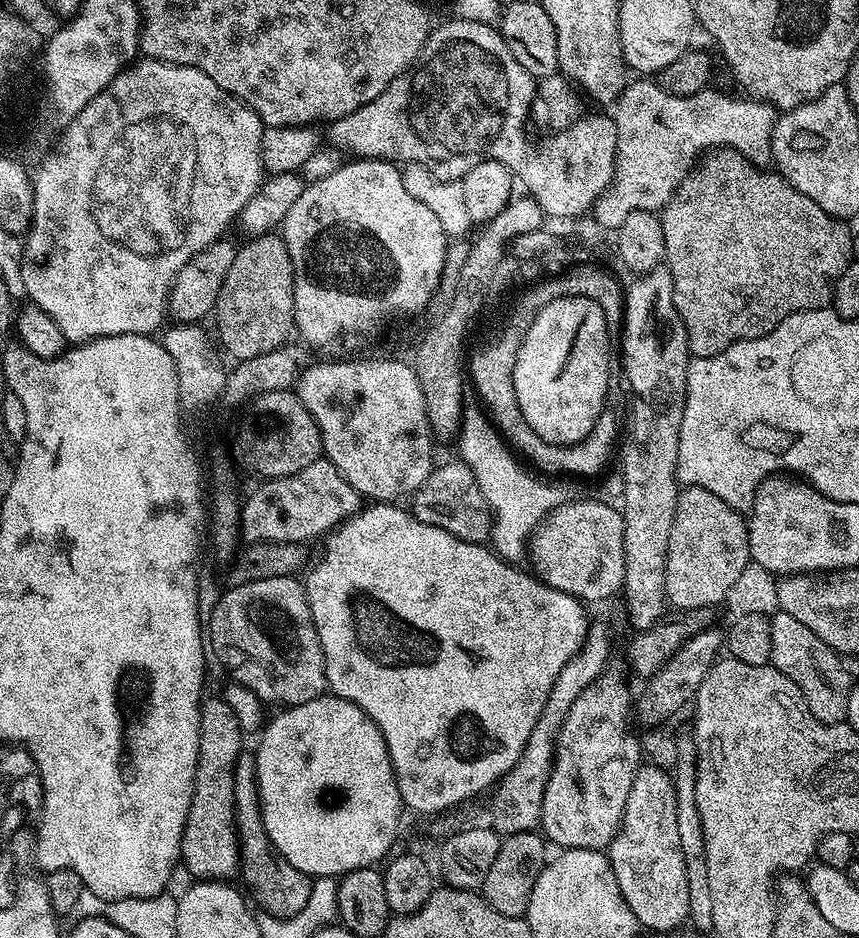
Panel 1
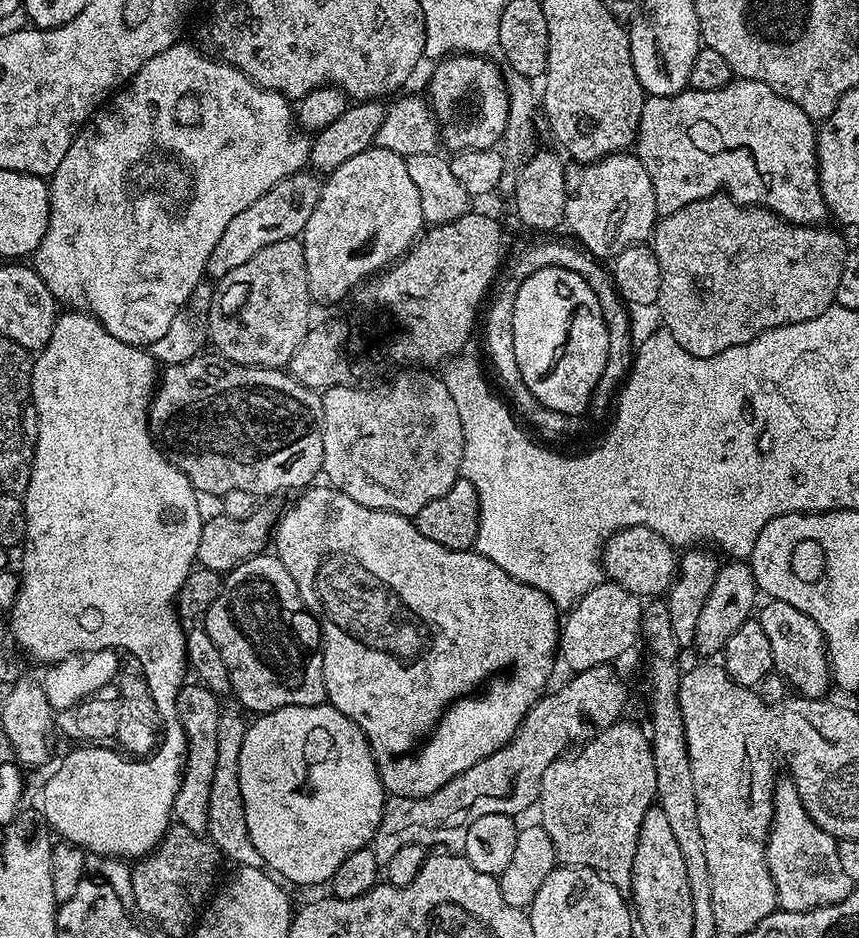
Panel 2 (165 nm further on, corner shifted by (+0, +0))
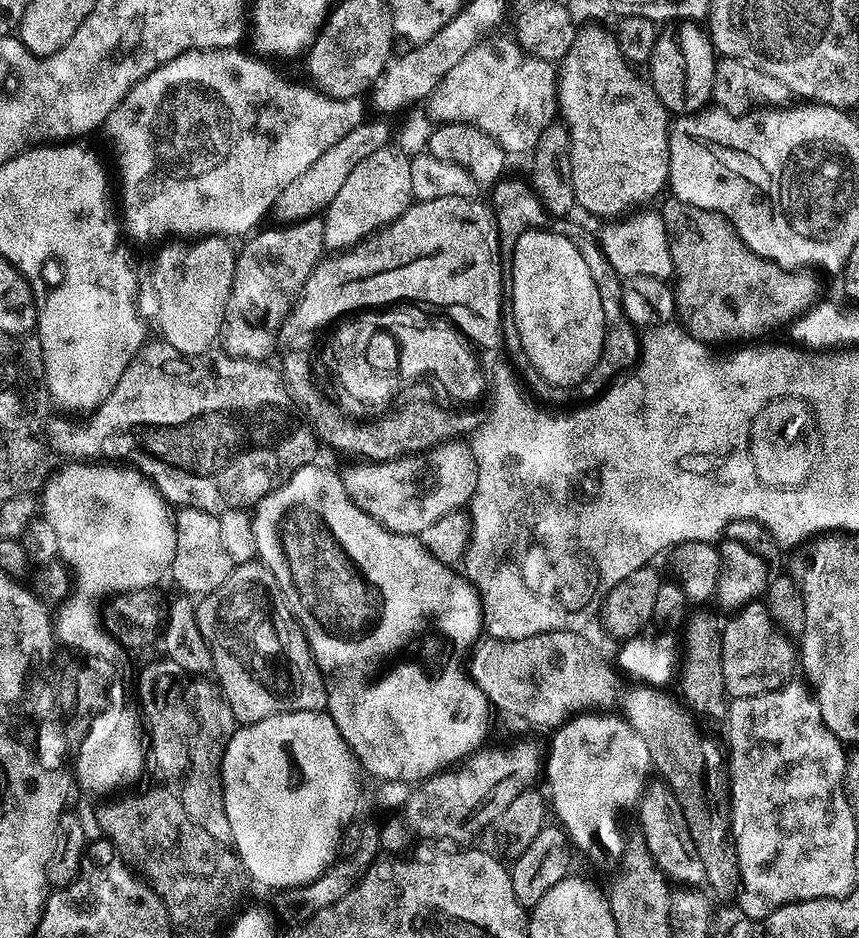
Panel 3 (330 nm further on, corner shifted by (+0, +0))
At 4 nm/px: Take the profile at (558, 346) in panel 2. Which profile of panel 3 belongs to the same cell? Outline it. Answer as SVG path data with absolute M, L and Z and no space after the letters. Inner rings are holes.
M559 230L521 231L514 246L510 287L512 287L510 318L516 324L518 338L522 338L524 353L530 358L541 381L545 385L557 384L565 390L582 383L590 374L590 370L594 370L602 354L605 326L598 286L594 278L590 278L590 266L586 266L586 258L582 258L578 246L574 246L574 242L562 235Z

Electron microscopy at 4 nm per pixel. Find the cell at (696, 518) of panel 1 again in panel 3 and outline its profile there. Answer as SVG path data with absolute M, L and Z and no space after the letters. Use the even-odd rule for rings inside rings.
M708 610L692 612L682 628L684 658L680 670L681 697L693 713L723 719L727 715L727 699L725 678L722 676L722 624L719 619L716 621L714 613L704 611Z

